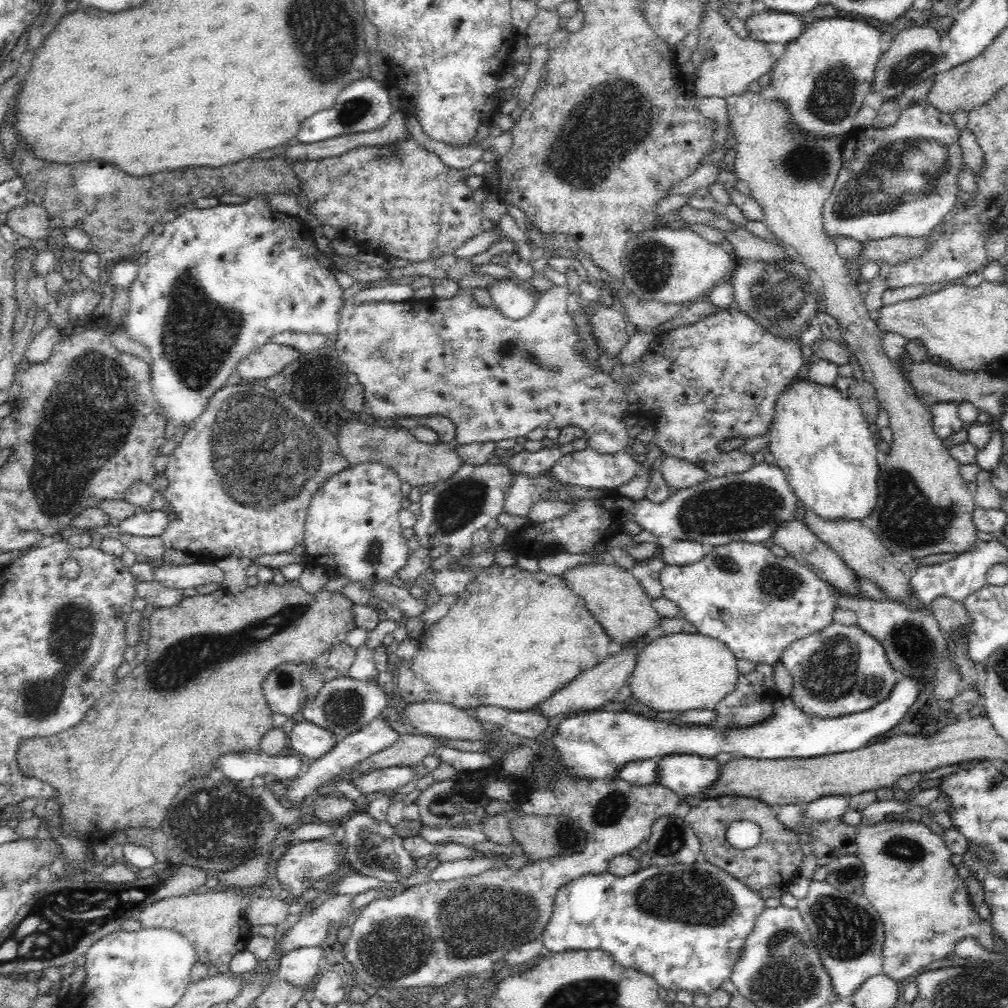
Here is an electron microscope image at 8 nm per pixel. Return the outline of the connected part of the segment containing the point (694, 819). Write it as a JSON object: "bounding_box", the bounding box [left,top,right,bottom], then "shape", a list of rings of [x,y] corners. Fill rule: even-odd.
{"bounding_box":[685,795,802,892],"shape":[[[726,795],[704,799],[697,805],[691,805],[685,821],[692,827],[701,843],[701,859],[718,866],[727,874],[741,880],[754,892],[776,885],[787,885],[801,875],[802,850],[798,833],[786,830],[777,819],[777,807],[770,806],[757,798],[741,795]],[[749,820],[761,828],[760,840],[756,846],[744,850],[736,849],[726,840],[728,827],[732,822]]]}

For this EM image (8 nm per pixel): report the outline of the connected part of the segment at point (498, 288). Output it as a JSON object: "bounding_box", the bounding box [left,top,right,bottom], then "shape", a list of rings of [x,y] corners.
{"bounding_box":[486,278,537,319],"shape":[[[508,278],[490,284],[486,291],[492,297],[492,306],[509,319],[527,317],[536,306],[537,300],[534,299],[532,292],[516,285]]]}

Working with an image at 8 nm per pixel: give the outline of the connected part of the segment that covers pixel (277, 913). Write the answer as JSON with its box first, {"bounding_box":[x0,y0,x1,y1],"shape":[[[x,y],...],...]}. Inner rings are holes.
{"bounding_box":[245,897,288,925],"shape":[[[258,897],[245,904],[245,918],[250,925],[280,924],[288,916],[288,898]]]}

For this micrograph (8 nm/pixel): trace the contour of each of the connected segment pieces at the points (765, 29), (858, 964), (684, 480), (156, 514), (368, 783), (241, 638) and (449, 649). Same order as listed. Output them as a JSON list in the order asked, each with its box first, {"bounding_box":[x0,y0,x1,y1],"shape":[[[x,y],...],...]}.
[{"bounding_box":[745,10,805,44],"shape":[[[766,10],[746,18],[745,27],[754,40],[788,44],[802,34],[805,25],[800,14]]]},{"bounding_box":[797,879,884,998],"shape":[[[812,879],[808,894],[802,900],[797,901],[797,909],[806,923],[810,935],[812,935],[812,941],[814,941],[814,945],[818,949],[821,963],[828,971],[828,975],[830,975],[833,992],[838,994],[839,998],[851,998],[853,992],[867,978],[883,972],[884,926],[880,913],[872,906],[872,903],[868,901],[864,894],[845,893],[832,887],[826,881],[818,882],[818,880]]]},{"bounding_box":[658,457,710,490],"shape":[[[666,457],[658,469],[664,475],[664,481],[668,486],[674,486],[677,490],[694,486],[710,478],[696,463],[678,457]]]},{"bounding_box":[119,510,170,537],"shape":[[[150,510],[134,513],[132,516],[119,521],[120,534],[132,536],[155,537],[161,536],[169,523],[170,514],[163,510]]]},{"bounding_box":[352,767,414,794],"shape":[[[388,767],[376,769],[352,781],[354,786],[364,794],[380,792],[380,790],[395,790],[414,780],[414,767]]]},{"bounding_box":[16,579,356,838],"shape":[[[298,579],[287,580],[284,586],[275,583],[258,583],[255,587],[248,587],[238,594],[226,596],[214,591],[211,594],[196,594],[183,597],[176,606],[160,608],[148,617],[150,620],[150,639],[147,642],[148,655],[146,660],[134,668],[125,678],[117,681],[108,694],[101,696],[82,718],[79,725],[64,730],[62,733],[50,737],[32,737],[23,739],[18,744],[16,760],[19,769],[25,777],[36,777],[51,787],[54,787],[55,800],[59,804],[61,818],[60,830],[70,838],[80,838],[82,835],[92,834],[98,824],[118,824],[118,828],[156,828],[165,819],[169,806],[186,782],[196,777],[212,776],[215,760],[221,754],[237,753],[240,751],[261,751],[260,738],[273,730],[272,709],[263,695],[261,684],[267,675],[283,663],[293,663],[302,666],[314,661],[324,660],[331,646],[345,643],[347,634],[356,627],[353,607],[348,598],[339,593],[327,592],[321,589],[318,594],[307,594],[302,590]]]},{"bounding_box":[396,564,610,711],"shape":[[[492,564],[484,567],[480,574],[467,585],[466,591],[460,594],[458,601],[450,608],[449,614],[442,618],[438,624],[425,629],[424,633],[417,640],[419,650],[407,660],[401,660],[396,665],[399,670],[398,686],[396,694],[409,704],[416,702],[442,702],[454,705],[459,709],[472,710],[476,706],[497,706],[512,711],[532,711],[540,702],[544,702],[548,696],[552,696],[554,692],[562,690],[562,686],[566,686],[568,682],[572,682],[580,672],[594,668],[598,662],[603,662],[609,658],[608,644],[610,644],[610,636],[606,635],[604,629],[594,616],[590,616],[590,610],[586,610],[586,603],[582,598],[578,598],[564,582],[562,576],[555,574],[546,574],[544,571],[529,572],[521,569],[518,565],[501,567]]]}]

